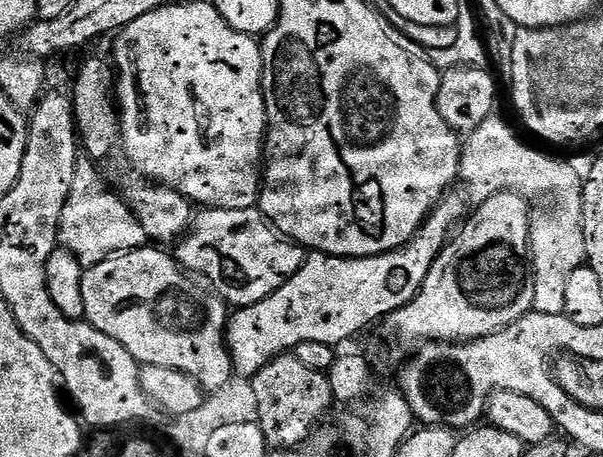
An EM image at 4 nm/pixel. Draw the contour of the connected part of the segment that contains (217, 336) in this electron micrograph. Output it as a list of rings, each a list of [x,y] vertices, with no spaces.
[[[144,246],[111,256],[84,271],[81,294],[85,297],[86,323],[101,330],[101,334],[109,334],[109,338],[121,342],[121,346],[125,346],[140,365],[169,366],[181,370],[211,394],[220,391],[233,379],[231,355],[227,348],[229,305],[198,279],[188,275],[170,251],[159,246]]]

